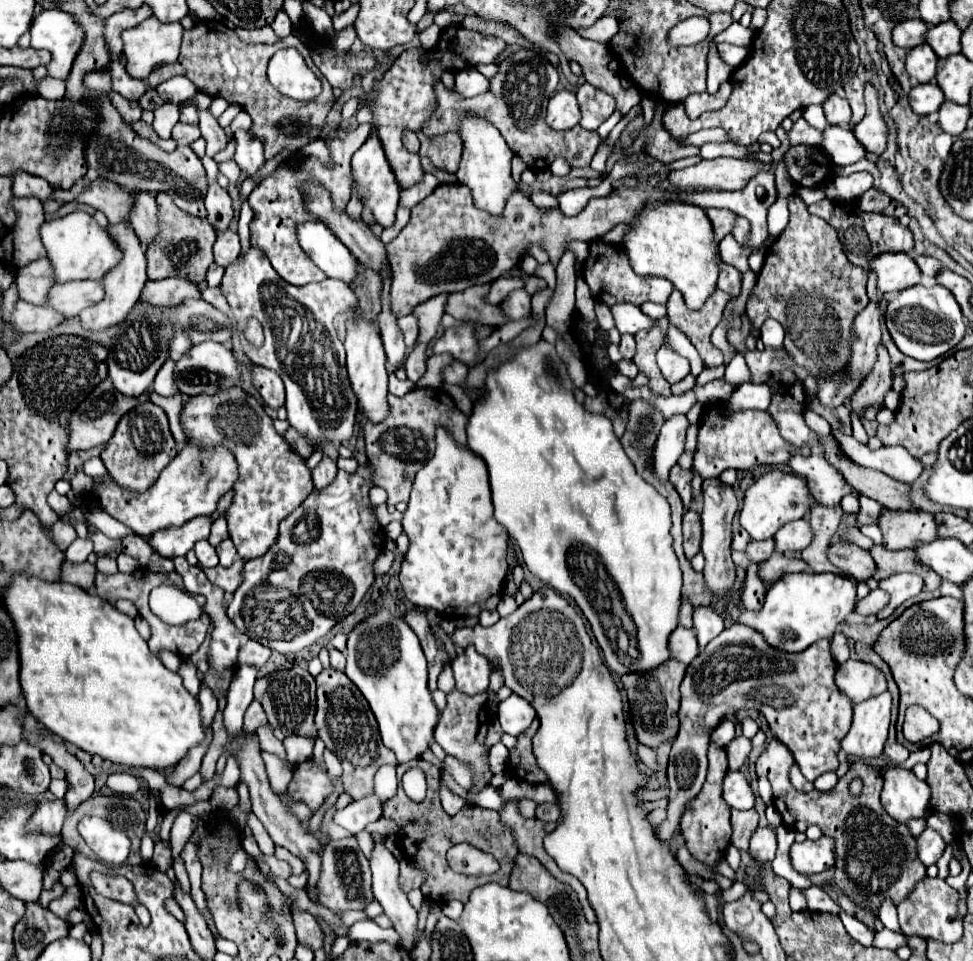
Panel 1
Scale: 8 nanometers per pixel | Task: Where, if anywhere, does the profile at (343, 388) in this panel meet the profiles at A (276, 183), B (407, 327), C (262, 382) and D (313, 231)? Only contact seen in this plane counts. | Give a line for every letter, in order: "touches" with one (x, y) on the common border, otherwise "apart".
A: touches (277, 272)
B: apart
C: touches (278, 375)
D: touches (340, 281)

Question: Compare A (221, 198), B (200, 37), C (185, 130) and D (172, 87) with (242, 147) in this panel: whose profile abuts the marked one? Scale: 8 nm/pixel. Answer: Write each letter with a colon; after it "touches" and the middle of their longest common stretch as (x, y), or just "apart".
A: apart
B: touches (261, 142)
C: apart
D: apart

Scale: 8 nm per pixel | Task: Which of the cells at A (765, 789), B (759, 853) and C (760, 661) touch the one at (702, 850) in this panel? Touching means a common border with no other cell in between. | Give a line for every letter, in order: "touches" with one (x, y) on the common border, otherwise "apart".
A: apart
B: apart
C: touches (701, 787)

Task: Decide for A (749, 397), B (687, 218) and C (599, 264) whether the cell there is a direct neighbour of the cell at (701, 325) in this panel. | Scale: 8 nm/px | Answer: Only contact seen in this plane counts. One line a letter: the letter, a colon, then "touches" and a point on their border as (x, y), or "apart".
A: apart
B: touches (686, 304)
C: touches (669, 295)

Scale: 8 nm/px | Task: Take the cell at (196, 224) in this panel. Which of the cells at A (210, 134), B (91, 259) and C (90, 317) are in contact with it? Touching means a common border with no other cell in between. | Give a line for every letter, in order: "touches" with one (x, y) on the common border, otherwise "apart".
A: apart
B: apart
C: touches (146, 263)

